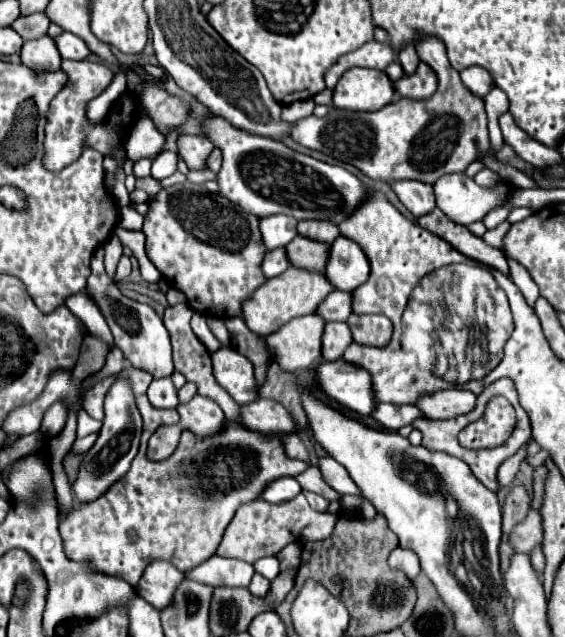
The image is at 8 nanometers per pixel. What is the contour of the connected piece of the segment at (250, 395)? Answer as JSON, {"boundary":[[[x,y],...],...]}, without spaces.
{"boundary":[[[220,347],[220,351],[212,353],[210,357],[218,385],[226,389],[238,405],[246,405],[258,399],[254,367],[244,355],[234,351],[234,347]]]}

